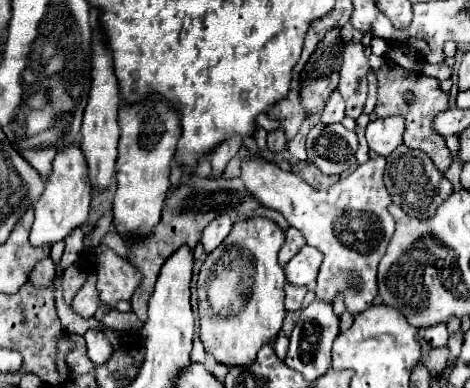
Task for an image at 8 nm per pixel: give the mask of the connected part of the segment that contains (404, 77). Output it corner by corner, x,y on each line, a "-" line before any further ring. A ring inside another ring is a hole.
386,60
386,64
380,70
376,70
374,74
378,78
378,102
376,102
378,118
386,118
386,116
394,116
394,114
404,116
406,118
404,144
408,148
424,150
432,158
436,168
440,172
446,172
450,162
452,162
450,150
446,148
444,138
432,130
434,116
440,110
448,110
448,94
444,94
440,90
440,82
436,78
428,78
428,76
422,76
416,72
408,72
390,60

